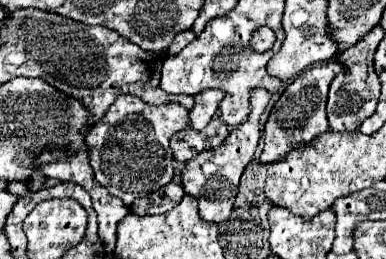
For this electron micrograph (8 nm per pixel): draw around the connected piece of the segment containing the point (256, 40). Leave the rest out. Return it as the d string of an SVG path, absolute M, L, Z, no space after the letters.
M260 27L258 31L255 31L252 35L252 39L250 41L250 47L254 52L263 53L268 49L271 49L274 45L274 33L266 27Z

